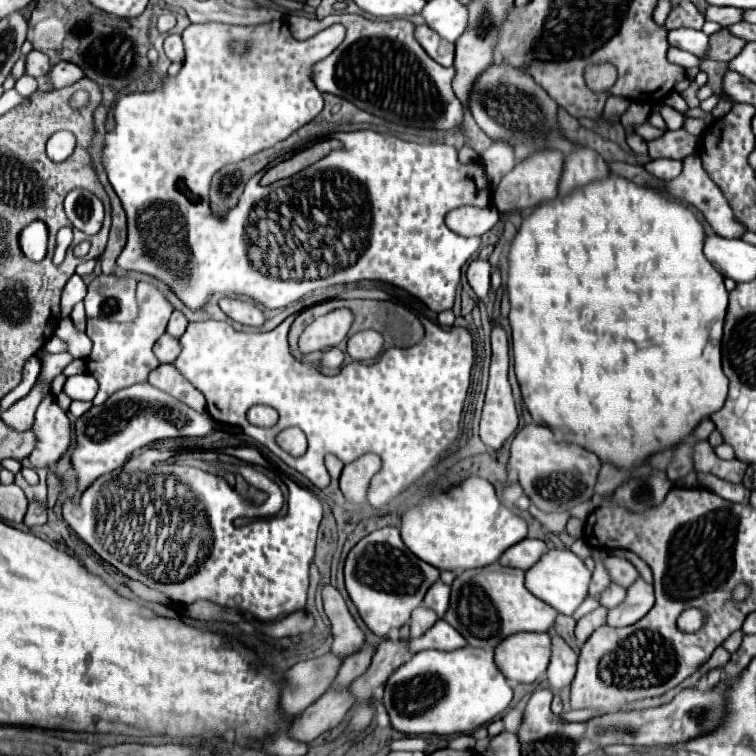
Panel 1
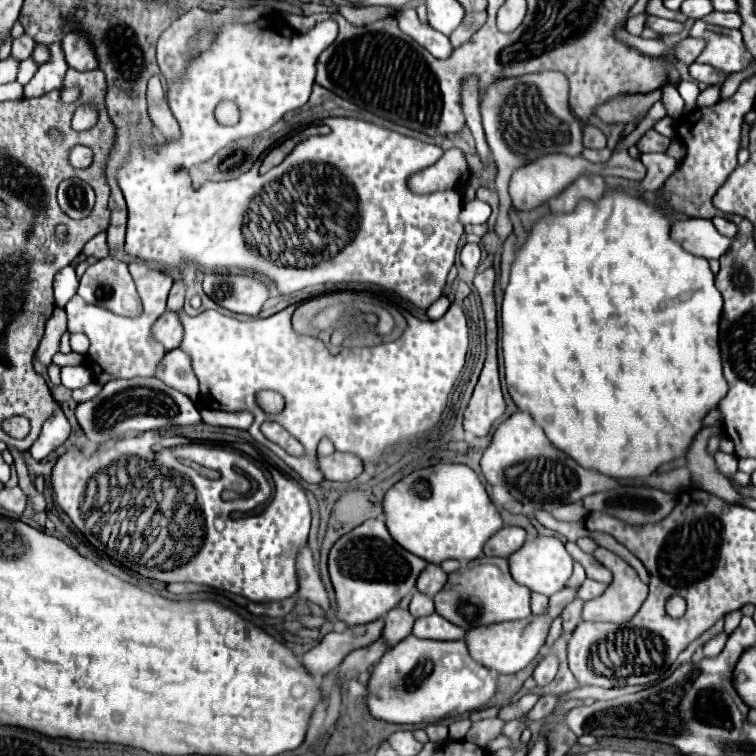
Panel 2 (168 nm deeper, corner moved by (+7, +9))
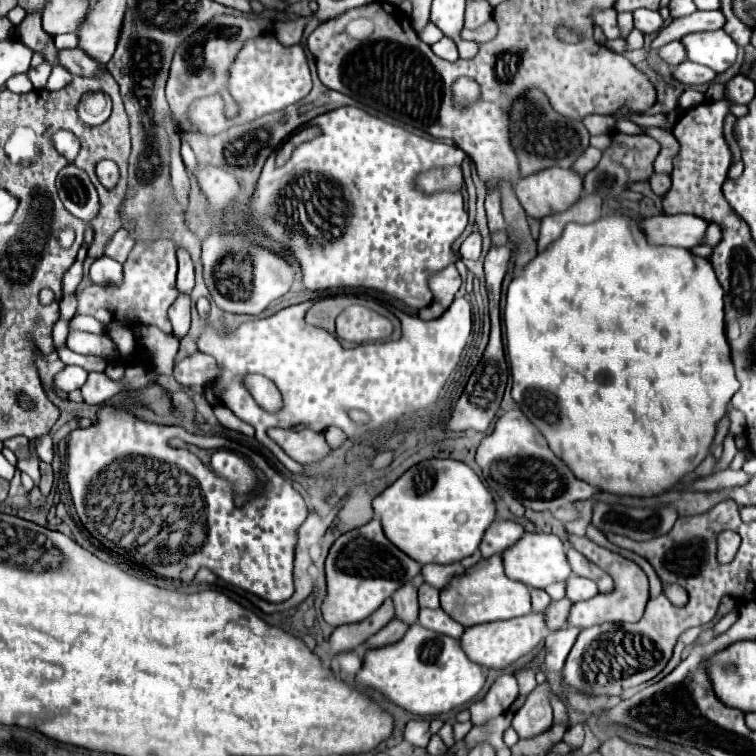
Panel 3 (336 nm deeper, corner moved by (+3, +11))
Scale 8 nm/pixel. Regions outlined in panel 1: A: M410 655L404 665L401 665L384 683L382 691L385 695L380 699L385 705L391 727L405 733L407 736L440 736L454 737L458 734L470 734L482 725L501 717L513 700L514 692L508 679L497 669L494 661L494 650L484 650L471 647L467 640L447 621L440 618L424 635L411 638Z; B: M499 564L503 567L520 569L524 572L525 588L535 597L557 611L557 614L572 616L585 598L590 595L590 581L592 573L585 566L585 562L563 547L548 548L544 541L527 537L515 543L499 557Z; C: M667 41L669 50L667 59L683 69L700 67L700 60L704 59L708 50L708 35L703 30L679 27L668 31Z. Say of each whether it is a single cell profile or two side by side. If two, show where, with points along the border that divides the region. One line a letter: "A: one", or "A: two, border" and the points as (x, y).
A: two, border (467, 644), (452, 650), (421, 649), (410, 655)
B: two, border (548, 548), (536, 561), (524, 572)
C: two, border (670, 46), (688, 50), (700, 59)

